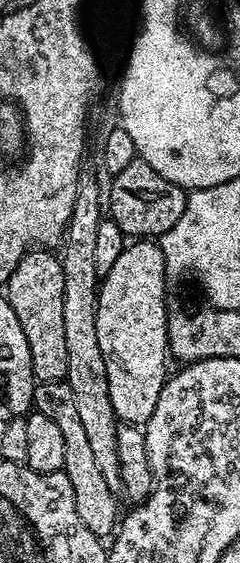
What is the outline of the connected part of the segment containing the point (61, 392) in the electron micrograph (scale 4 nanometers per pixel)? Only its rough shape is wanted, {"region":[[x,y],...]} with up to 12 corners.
{"region":[[66,380],[36,382],[32,404],[66,444],[63,472],[82,524],[117,529],[117,491],[94,461]]}

